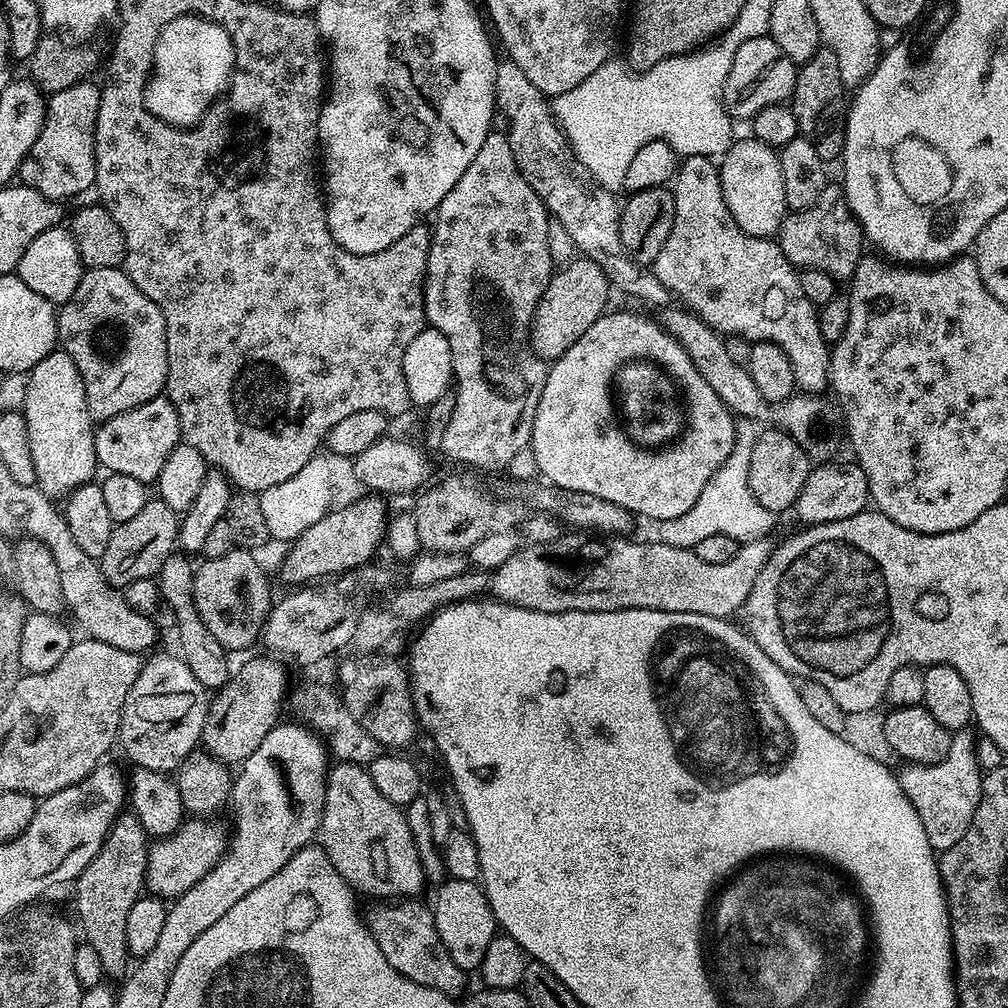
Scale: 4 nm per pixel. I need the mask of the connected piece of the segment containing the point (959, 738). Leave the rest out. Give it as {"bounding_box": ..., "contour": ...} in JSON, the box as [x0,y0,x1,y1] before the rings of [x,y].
{"bounding_box":[898,730,982,854],"contour":[[[960,730],[953,735],[950,750],[942,762],[905,763],[904,769],[898,772],[902,790],[906,798],[910,798],[910,806],[918,810],[918,818],[922,818],[922,830],[926,830],[926,838],[937,854],[950,850],[950,846],[954,846],[954,842],[966,834],[974,818],[974,810],[978,810],[982,794],[982,769],[976,761],[977,737],[970,733],[968,730]]]}

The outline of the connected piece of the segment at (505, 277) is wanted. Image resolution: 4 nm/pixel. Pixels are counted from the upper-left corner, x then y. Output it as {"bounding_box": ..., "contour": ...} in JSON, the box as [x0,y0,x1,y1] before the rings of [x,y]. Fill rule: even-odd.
{"bounding_box":[422,130,554,469],"contour":[[[493,130],[489,132],[486,142],[474,154],[474,162],[466,166],[466,174],[454,182],[454,190],[442,198],[442,202],[434,213],[436,225],[431,225],[432,241],[430,242],[430,254],[426,262],[426,274],[424,275],[424,295],[422,297],[422,316],[431,327],[436,328],[450,342],[450,354],[452,355],[452,370],[454,373],[454,415],[450,417],[450,426],[446,426],[446,434],[442,434],[442,452],[452,460],[458,460],[462,464],[469,464],[469,469],[476,468],[500,468],[507,469],[510,458],[518,454],[518,450],[529,447],[532,442],[532,427],[534,426],[534,414],[538,410],[538,398],[542,398],[542,386],[546,386],[549,365],[538,355],[530,343],[532,331],[532,316],[536,313],[538,302],[546,290],[554,271],[554,265],[550,256],[550,247],[546,242],[547,222],[549,220],[548,209],[530,190],[530,182],[522,178],[518,166],[514,162],[514,150],[510,150],[510,142],[503,131]]]}

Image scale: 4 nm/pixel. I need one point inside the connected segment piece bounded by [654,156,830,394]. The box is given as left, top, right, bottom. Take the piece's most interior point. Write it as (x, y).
(741, 285)

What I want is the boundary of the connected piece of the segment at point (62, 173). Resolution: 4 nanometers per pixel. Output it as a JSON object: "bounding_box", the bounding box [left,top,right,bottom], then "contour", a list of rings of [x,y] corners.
{"bounding_box":[18,79,101,202],"contour":[[[85,79],[66,90],[58,90],[47,97],[42,134],[30,146],[18,173],[23,187],[38,190],[46,198],[65,202],[71,196],[80,196],[96,183],[96,155],[94,134],[98,122],[101,85]]]}

